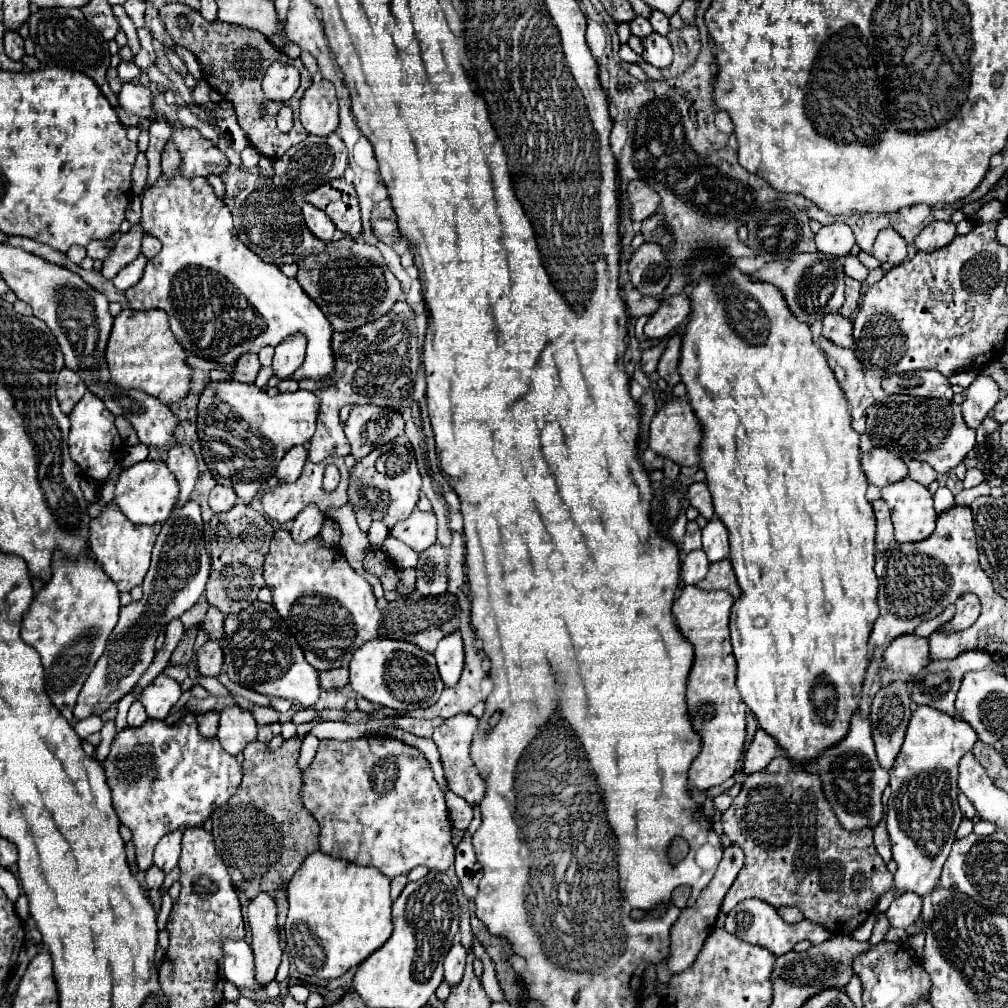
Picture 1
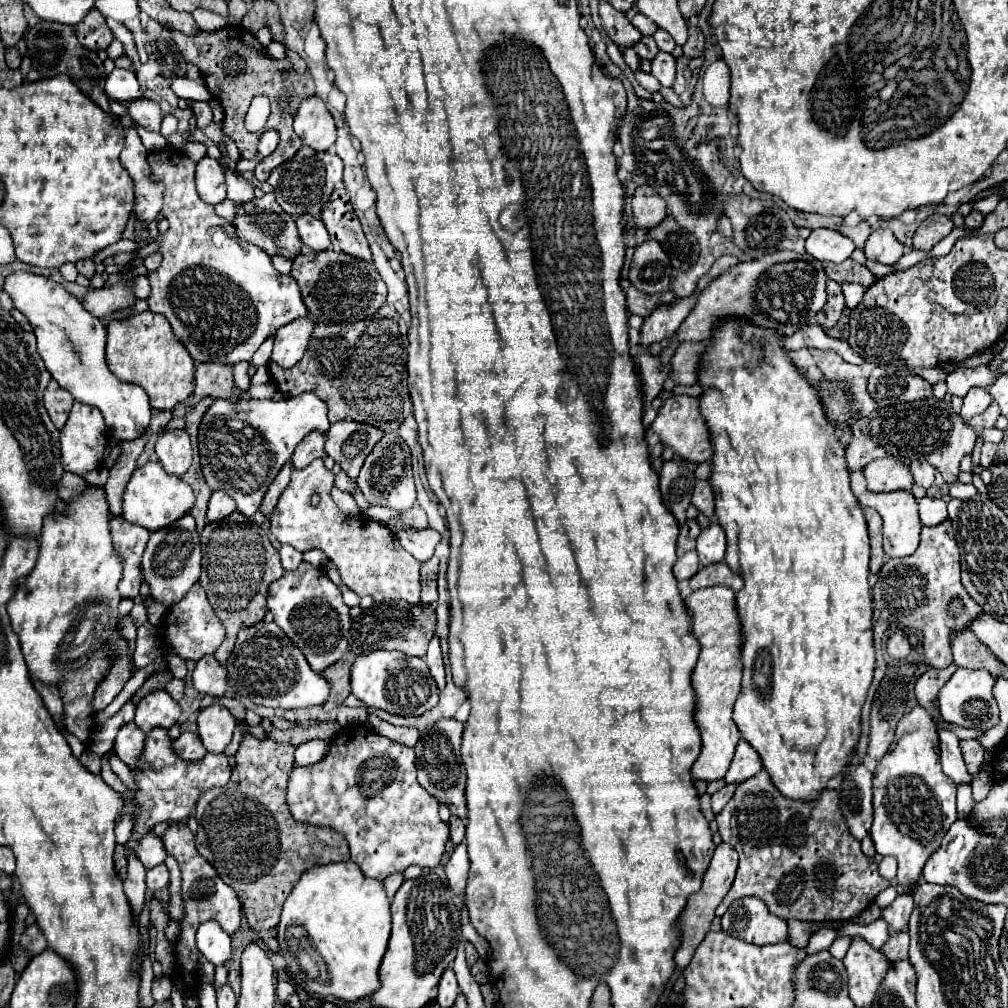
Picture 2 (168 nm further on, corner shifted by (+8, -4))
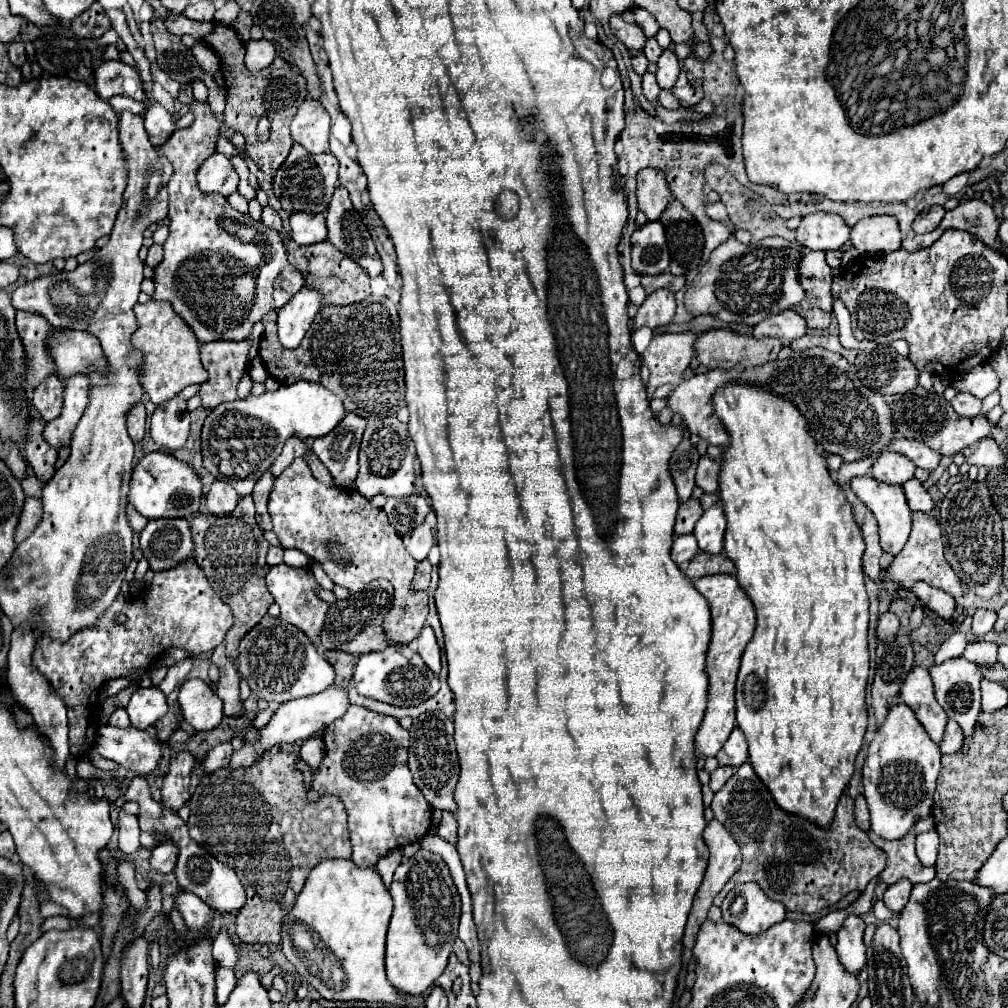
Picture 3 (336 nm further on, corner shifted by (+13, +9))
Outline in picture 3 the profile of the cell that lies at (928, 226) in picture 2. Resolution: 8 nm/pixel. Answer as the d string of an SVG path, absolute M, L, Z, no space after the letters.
M931 206L931 208L925 208L923 212L917 214L915 222L913 222L913 230L915 234L927 234L927 232L933 232L941 220L945 216L945 208L943 206Z

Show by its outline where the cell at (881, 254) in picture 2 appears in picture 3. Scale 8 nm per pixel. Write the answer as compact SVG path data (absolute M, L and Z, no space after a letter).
M869 216L851 230L851 242L861 256L891 254L901 248L899 224L893 216Z

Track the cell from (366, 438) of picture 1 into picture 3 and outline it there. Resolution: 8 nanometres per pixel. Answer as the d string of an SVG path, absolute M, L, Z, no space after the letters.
M349 412L327 436L315 438L311 444L311 450L327 466L339 486L357 476L357 450L365 428L367 420Z

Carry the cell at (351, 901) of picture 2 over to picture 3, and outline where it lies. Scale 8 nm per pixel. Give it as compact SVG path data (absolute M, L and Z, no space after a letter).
M327 858L321 860L307 876L303 890L297 894L293 908L283 920L281 950L319 994L327 1000L375 1000L403 1004L399 992L385 976L385 934L391 918L391 896L381 876L373 868L357 868L353 860Z

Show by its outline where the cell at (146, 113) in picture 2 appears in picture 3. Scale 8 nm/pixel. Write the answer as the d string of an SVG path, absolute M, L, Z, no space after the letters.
M149 100L143 120L145 120L145 130L149 134L151 144L163 144L163 140L167 140L167 136L175 132L173 116L155 100Z

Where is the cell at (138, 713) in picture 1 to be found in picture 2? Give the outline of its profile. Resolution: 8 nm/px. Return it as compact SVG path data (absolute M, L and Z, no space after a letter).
M128 723L118 731L114 753L130 771L140 769L140 753L144 751L144 739L146 735L140 729L136 729L134 723Z

